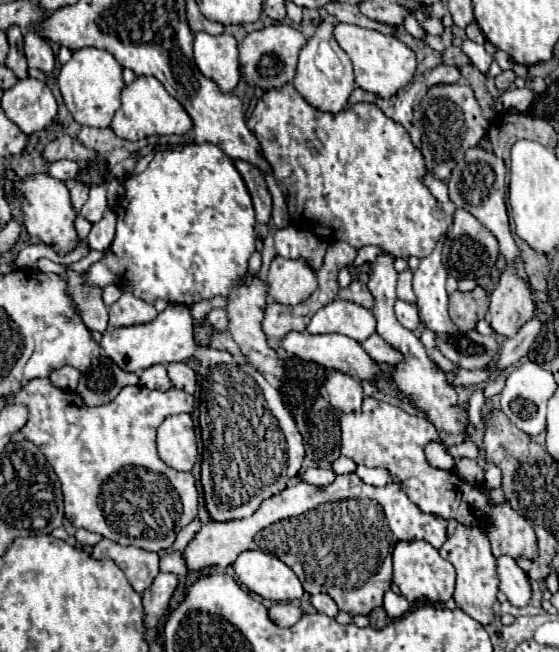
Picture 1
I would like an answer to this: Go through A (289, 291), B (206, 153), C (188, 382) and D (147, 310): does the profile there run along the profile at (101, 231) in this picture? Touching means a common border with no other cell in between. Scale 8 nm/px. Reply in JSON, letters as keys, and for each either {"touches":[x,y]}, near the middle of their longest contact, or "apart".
{"A":"apart","B":{"touches":[115,229]},"C":"apart","D":"apart"}

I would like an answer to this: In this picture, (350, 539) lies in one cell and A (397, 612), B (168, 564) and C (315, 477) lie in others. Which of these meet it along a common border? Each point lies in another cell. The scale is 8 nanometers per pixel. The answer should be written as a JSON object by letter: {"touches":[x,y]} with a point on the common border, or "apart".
{"A":{"touches":[383,597]},"B":{"touches":[185,560]},"C":{"touches":[316,484]}}

